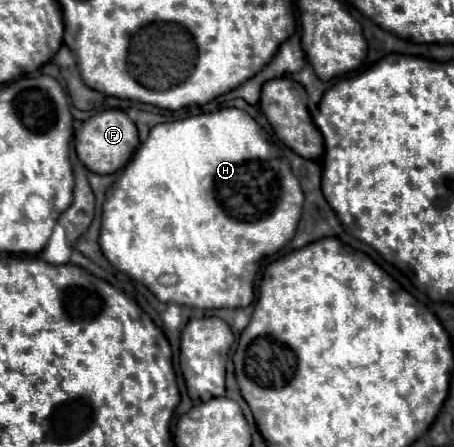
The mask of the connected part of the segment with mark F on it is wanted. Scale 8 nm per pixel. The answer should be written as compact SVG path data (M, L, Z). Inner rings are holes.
M107 109L107 111L101 111L101 113L89 117L74 136L74 147L75 151L77 151L77 157L83 161L83 165L89 171L99 173L99 175L115 173L121 167L125 167L127 161L131 159L131 155L135 153L137 145L139 145L137 127L127 117L127 113L121 111L121 109Z

